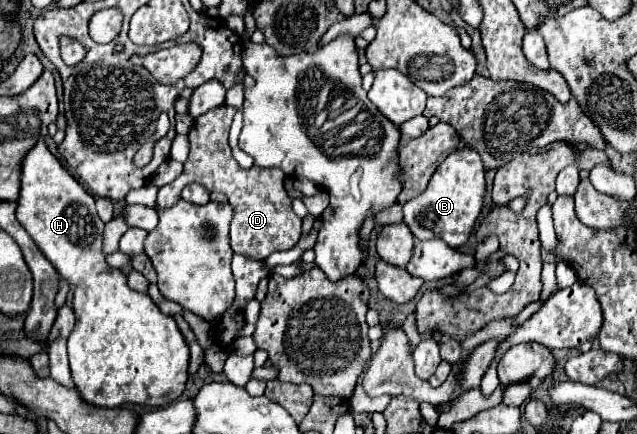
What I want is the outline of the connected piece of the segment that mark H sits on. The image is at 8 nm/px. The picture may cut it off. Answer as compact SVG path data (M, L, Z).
M38 141L34 149L24 157L20 177L20 199L16 217L28 235L34 239L44 257L54 265L62 279L74 289L72 309L76 313L74 331L68 337L70 371L80 397L98 407L120 407L120 405L148 405L164 407L176 401L188 379L188 349L182 339L174 317L164 315L156 303L128 287L126 275L106 263L102 251L104 223L96 213L94 197L60 165L60 161L48 151L44 141Z

